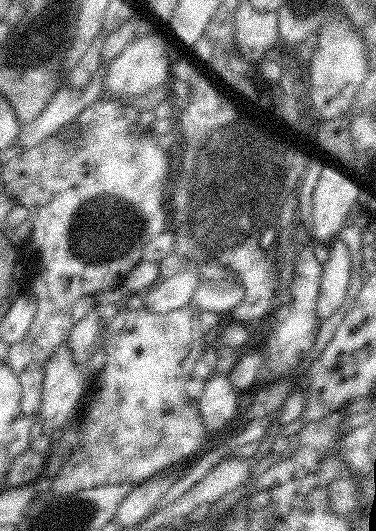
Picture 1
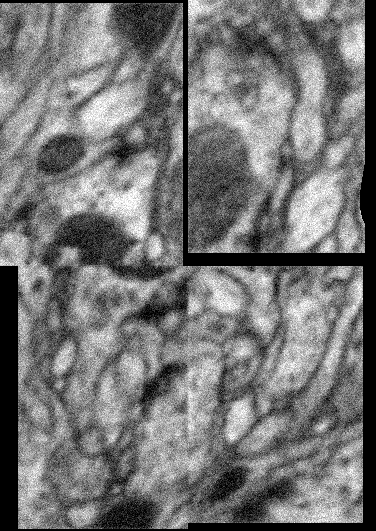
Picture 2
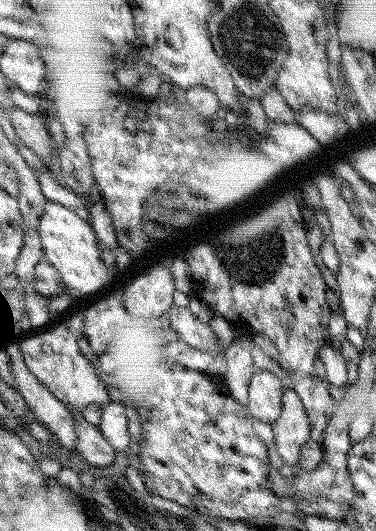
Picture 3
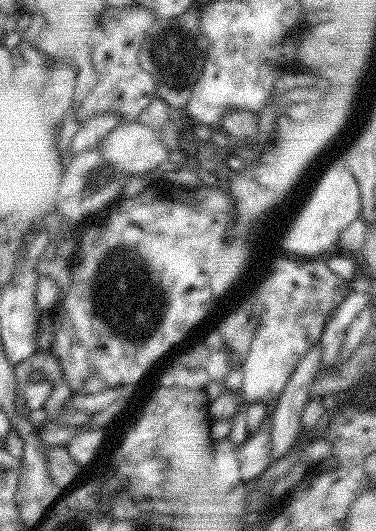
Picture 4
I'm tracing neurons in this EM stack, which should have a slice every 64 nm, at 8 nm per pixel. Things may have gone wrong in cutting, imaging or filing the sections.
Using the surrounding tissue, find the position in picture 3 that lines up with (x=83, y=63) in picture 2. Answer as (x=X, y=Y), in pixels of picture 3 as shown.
(x=312, y=91)

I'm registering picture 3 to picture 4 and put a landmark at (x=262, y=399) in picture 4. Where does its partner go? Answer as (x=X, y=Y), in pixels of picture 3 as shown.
(x=86, y=410)

